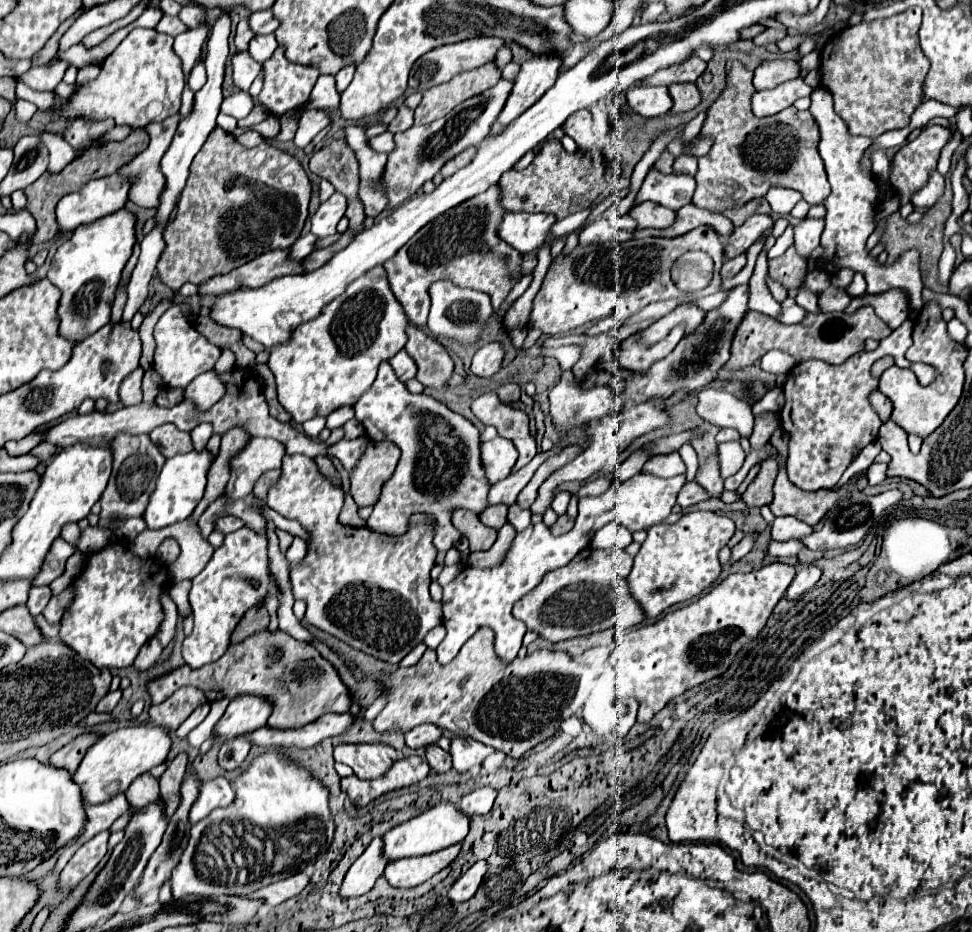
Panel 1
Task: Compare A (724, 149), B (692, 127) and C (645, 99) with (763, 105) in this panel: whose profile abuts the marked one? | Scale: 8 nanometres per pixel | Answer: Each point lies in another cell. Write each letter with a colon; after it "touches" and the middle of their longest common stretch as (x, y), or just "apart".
A: touches (767, 116)
B: apart
C: apart

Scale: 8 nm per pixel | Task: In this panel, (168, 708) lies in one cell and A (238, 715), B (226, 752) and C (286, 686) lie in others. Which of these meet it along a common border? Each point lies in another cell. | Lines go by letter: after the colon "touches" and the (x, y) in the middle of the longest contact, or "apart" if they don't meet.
A: apart
B: apart
C: touches (182, 687)

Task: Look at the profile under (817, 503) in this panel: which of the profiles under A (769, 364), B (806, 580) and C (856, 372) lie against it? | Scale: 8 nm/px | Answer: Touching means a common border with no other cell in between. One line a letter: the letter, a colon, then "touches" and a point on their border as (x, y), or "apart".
A: apart
B: apart
C: touches (800, 487)

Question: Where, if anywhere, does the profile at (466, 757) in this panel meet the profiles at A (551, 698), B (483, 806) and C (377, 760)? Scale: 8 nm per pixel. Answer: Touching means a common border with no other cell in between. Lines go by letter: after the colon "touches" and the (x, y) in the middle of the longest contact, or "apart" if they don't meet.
A: touches (477, 741)
B: apart
C: apart

